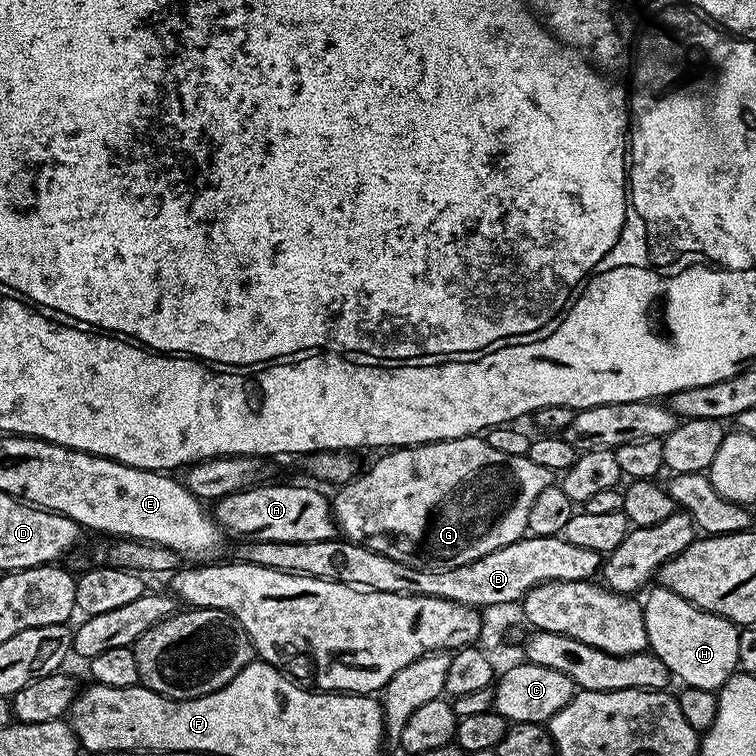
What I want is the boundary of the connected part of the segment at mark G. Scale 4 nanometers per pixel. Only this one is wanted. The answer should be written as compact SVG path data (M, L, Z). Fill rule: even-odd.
M480 434L463 436L453 440L433 440L431 444L401 446L385 451L381 456L384 457L381 460L374 461L369 472L361 471L352 483L343 485L337 491L340 493L337 494L336 500L334 496L334 499L331 501L339 531L354 544L361 544L363 548L374 550L386 558L394 558L394 562L402 562L406 566L421 568L422 570L466 566L466 562L474 562L502 546L510 546L514 542L523 540L528 532L530 510L533 508L538 494L542 494L542 490L546 490L554 482L554 473L546 470L546 466L537 466L536 463L530 462L530 458L527 455L501 454L499 450L494 450L494 446L490 446L487 439Z

